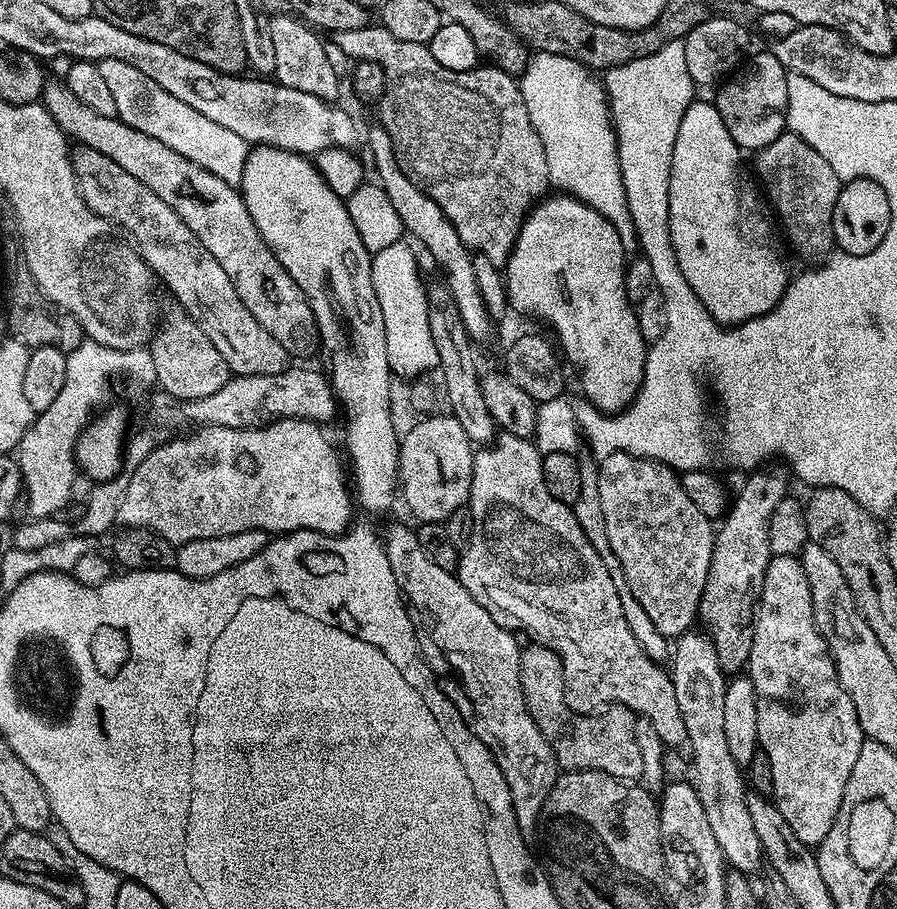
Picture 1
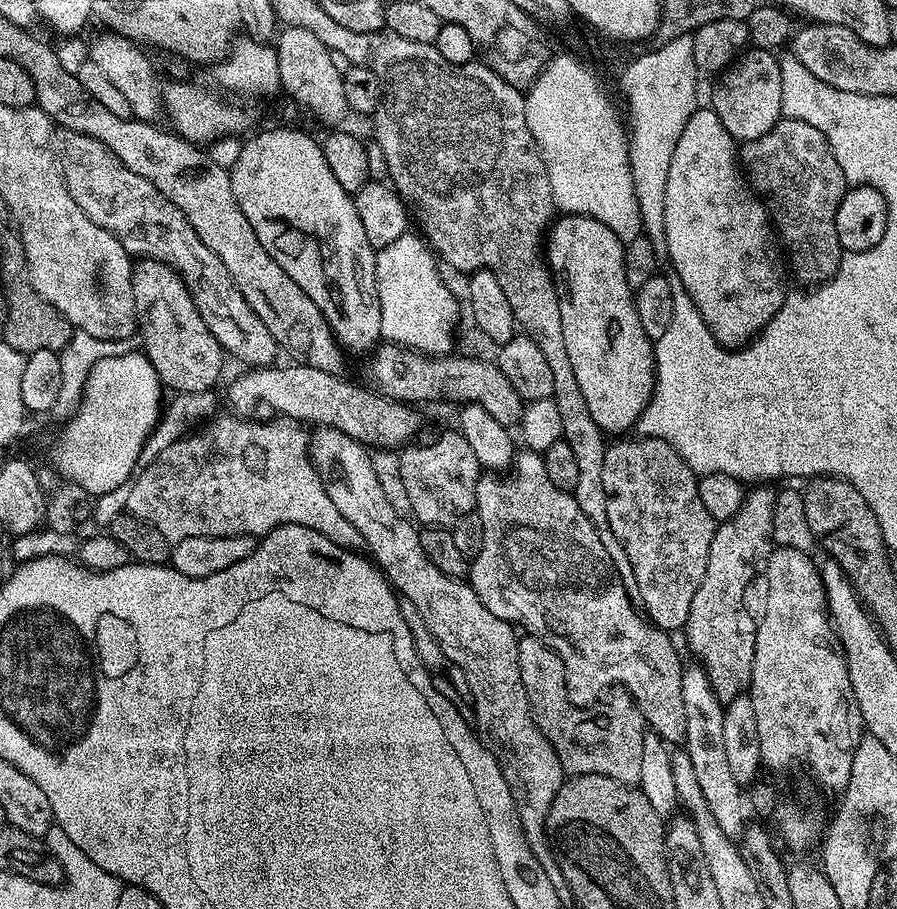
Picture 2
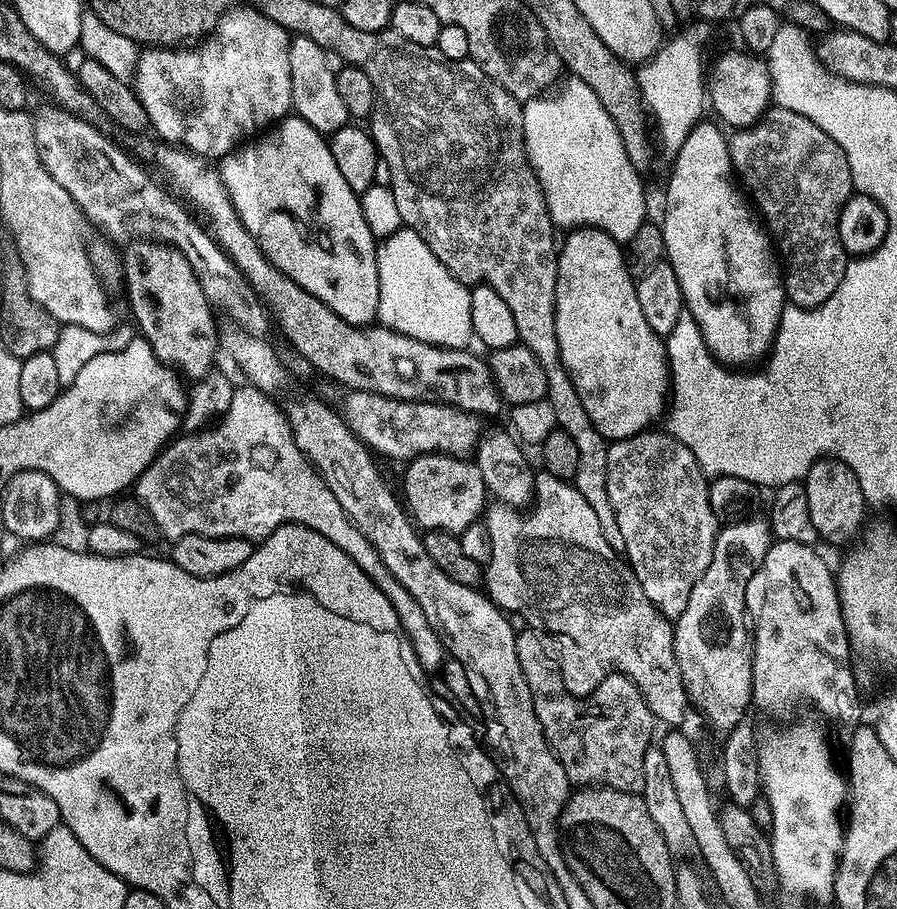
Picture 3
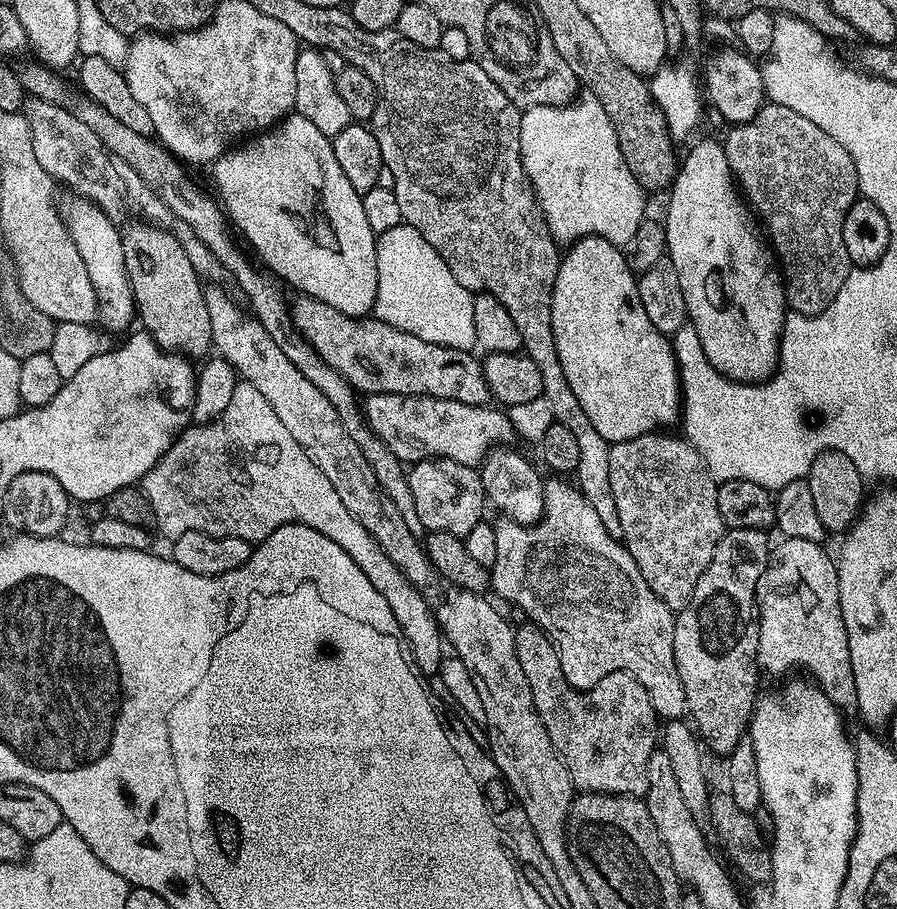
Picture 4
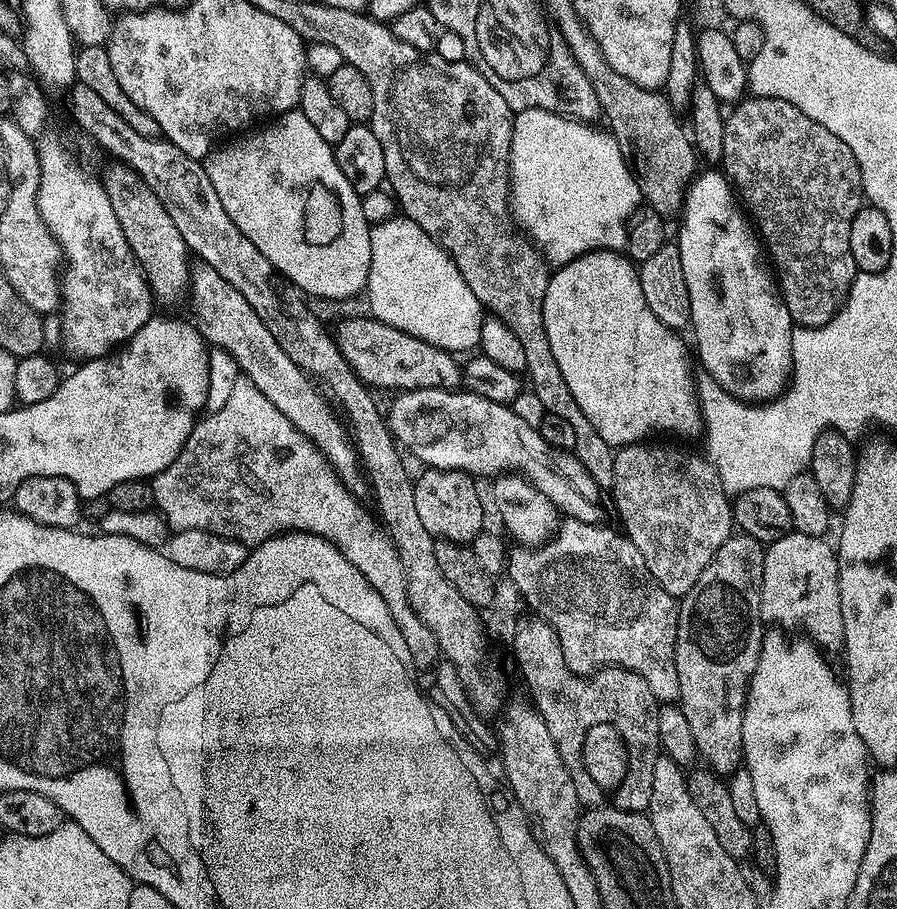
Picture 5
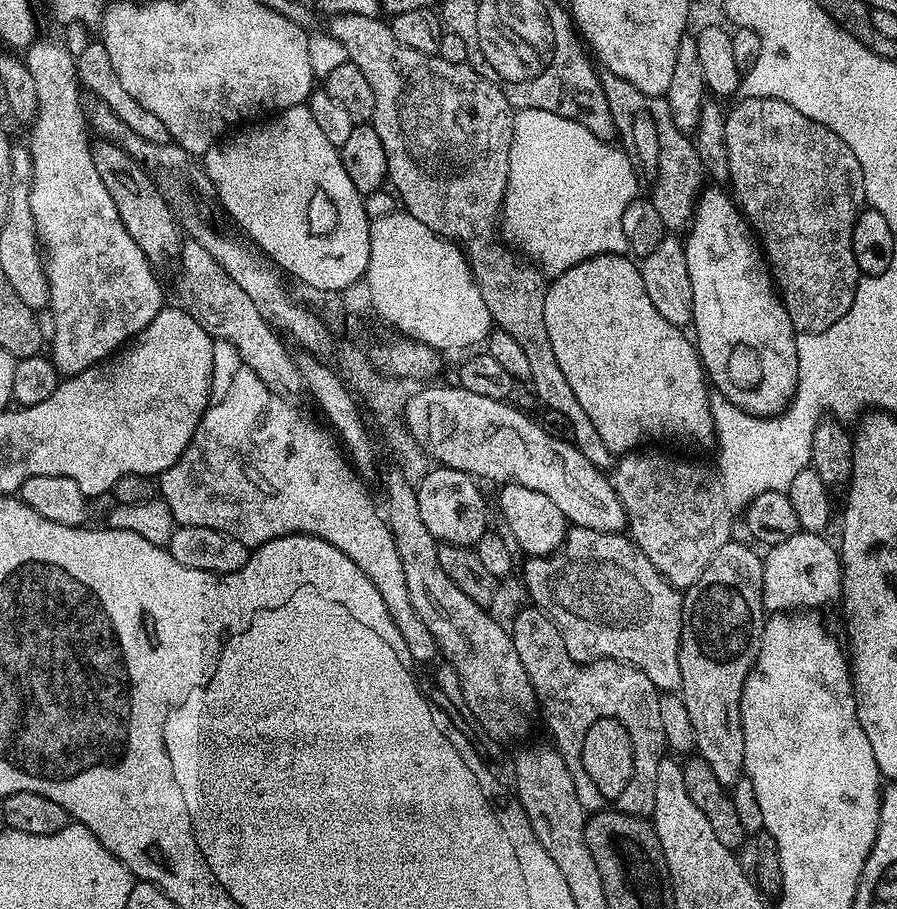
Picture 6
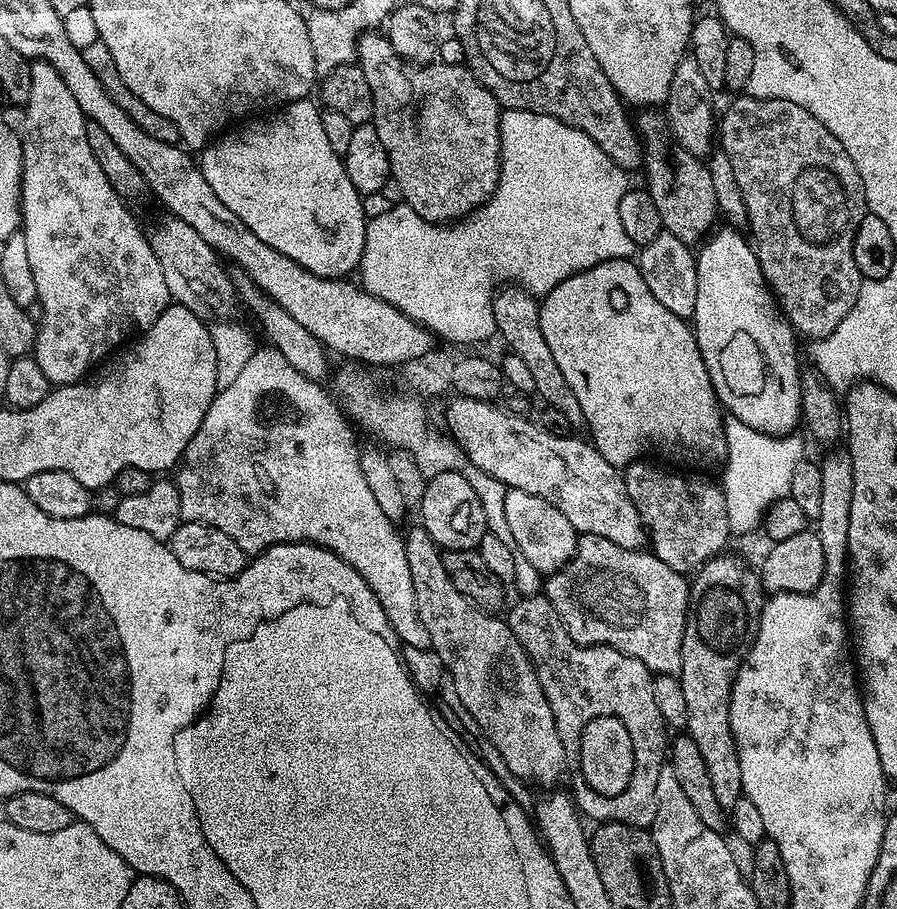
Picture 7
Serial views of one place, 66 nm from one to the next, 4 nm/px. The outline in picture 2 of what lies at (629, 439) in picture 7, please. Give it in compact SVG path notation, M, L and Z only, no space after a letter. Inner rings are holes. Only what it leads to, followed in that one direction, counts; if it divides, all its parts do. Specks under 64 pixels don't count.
M561 215L553 219L546 233L546 263L556 281L560 299L566 354L570 354L570 366L574 366L574 378L578 378L578 390L582 390L582 398L586 398L590 418L594 418L605 434L624 434L627 428L635 429L636 419L646 410L656 385L654 341L642 330L642 322L638 322L634 291L627 285L623 269L625 245L610 226L589 216Z

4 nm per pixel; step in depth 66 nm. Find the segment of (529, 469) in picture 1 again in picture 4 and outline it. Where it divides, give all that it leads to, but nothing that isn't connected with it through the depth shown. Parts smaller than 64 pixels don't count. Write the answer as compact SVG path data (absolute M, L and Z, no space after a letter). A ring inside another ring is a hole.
M550 478L544 480L544 513L542 518L536 524L519 524L507 518L500 518L494 524L494 539L498 545L498 551L494 557L494 566L490 569L491 573L491 591L496 591L504 600L509 600L512 604L517 604L522 611L525 612L527 619L535 624L537 628L542 629L548 639L552 641L556 653L560 656L560 665L562 666L562 674L566 678L566 682L572 688L587 690L595 686L598 682L602 682L602 678L606 678L606 674L611 672L628 672L638 682L642 682L642 686L646 690L646 694L650 694L650 702L654 706L657 717L663 718L665 721L679 720L685 715L688 703L686 702L686 694L682 690L682 678L678 678L678 666L674 662L674 626L676 625L676 616L673 609L666 606L666 602L662 602L662 598L658 598L658 594L654 594L654 590L650 590L650 586L646 582L646 578L642 578L642 570L638 570L638 562L634 562L634 558L624 547L623 543L617 537L611 536L606 530L606 526L602 526L602 518L598 518L594 506L590 506L590 502L586 502L586 498L580 495L579 488L571 483L564 483L560 478Z

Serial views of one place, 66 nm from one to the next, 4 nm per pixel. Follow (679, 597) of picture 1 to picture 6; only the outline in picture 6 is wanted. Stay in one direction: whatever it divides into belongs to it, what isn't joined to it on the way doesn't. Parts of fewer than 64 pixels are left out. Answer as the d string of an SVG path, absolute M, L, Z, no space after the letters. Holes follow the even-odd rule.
M633 450L623 453L623 455L615 461L614 467L610 472L611 485L616 489L616 494L621 500L622 506L625 508L626 528L630 533L632 543L640 547L642 554L646 554L646 558L650 558L650 562L654 562L654 566L671 584L678 589L686 590L690 586L694 586L694 582L698 582L698 578L702 578L702 570L706 570L710 558L714 558L714 554L718 554L718 550L722 550L722 546L726 546L728 541L733 539L732 516L734 516L734 509L728 505L728 494L724 492L724 487L720 485L720 477L713 469L711 472L710 469L703 468L702 465L695 464L692 460L679 460L678 457L667 456L664 452L644 451L648 450Z

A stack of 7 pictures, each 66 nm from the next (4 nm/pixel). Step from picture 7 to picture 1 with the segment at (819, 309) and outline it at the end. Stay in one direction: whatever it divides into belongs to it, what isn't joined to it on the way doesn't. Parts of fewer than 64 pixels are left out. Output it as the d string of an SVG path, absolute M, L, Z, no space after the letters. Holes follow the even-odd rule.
M787 130L778 138L774 138L770 146L759 149L755 156L757 172L755 175L762 185L763 195L786 240L788 235L793 250L798 255L812 260L808 262L816 262L829 255L834 248L832 239L834 206L838 202L838 194L842 187L842 182L838 174L834 174L830 162L826 162L826 158L822 158L822 154L814 150L814 146L810 146L802 138Z

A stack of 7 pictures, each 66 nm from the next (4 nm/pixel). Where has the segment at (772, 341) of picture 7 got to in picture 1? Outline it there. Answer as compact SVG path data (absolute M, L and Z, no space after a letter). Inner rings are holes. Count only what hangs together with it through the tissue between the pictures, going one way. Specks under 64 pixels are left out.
M693 99L682 118L682 126L678 126L678 138L674 138L674 162L670 166L670 242L674 246L674 254L678 258L682 278L690 282L690 288L694 290L694 294L698 294L698 298L710 310L712 317L726 326L745 324L748 320L764 316L782 298L790 283L788 264L784 261L783 250L780 249L781 237L774 223L774 213L767 199L762 195L757 181L751 175L748 177L744 173L744 168L740 165L740 156L742 156L742 149L736 145L734 138L730 138L730 130L726 130L726 122L722 122L722 114L718 114L715 103L711 99Z

